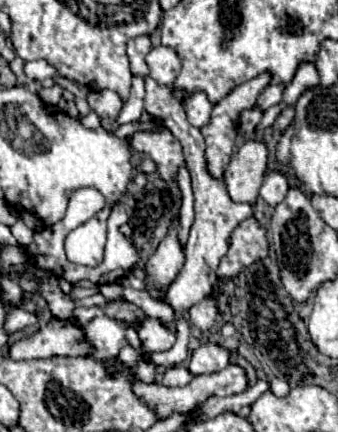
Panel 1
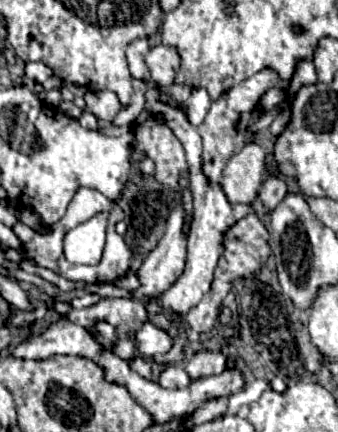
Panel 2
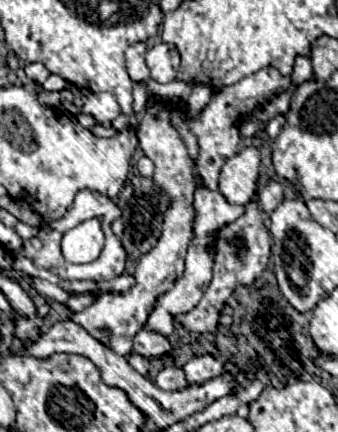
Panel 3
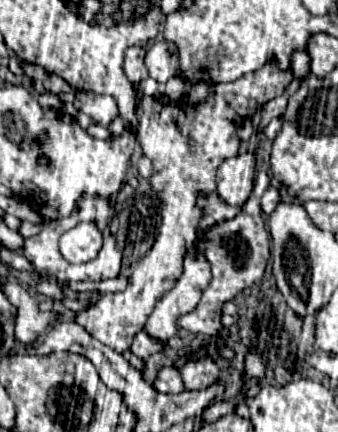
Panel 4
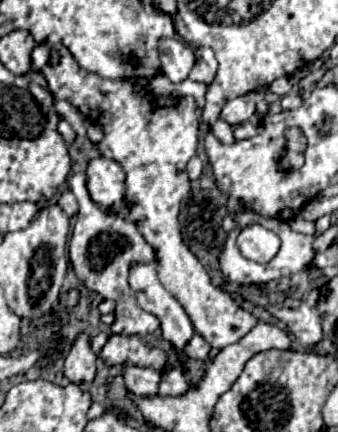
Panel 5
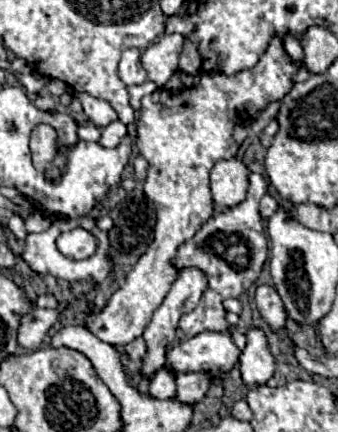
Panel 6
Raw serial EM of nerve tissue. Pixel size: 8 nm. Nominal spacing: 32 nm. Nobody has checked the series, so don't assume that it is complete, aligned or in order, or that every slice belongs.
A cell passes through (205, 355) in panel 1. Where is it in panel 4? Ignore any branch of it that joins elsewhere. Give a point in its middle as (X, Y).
(196, 374)

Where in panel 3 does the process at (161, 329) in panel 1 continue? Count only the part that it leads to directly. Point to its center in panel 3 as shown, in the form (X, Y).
(149, 343)

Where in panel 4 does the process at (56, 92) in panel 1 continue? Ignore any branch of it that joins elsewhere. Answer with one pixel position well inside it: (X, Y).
(48, 101)

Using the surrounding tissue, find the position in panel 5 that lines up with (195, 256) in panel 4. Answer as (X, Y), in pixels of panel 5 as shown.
(142, 256)

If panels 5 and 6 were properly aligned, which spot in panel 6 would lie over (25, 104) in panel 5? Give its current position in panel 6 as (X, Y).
(312, 104)

